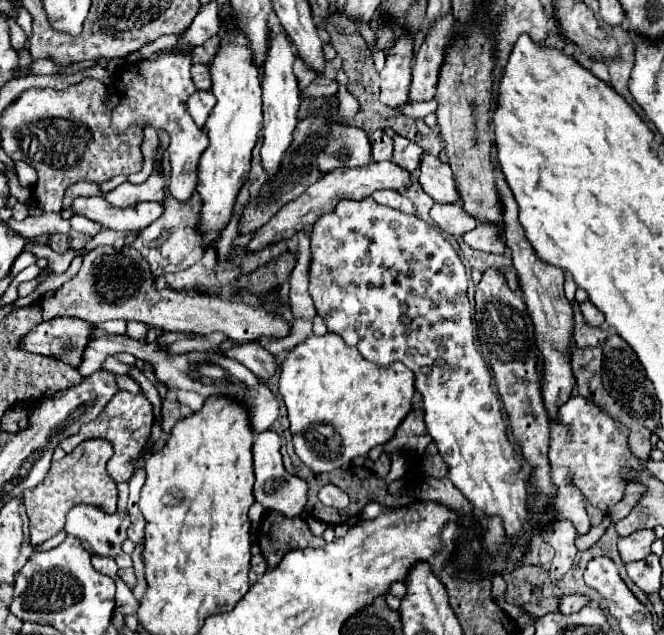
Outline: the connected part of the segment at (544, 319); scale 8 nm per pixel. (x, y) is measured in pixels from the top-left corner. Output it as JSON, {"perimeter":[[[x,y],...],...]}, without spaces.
{"perimeter":[[[499,172],[497,176],[497,188],[501,194],[501,204],[503,204],[503,232],[505,232],[505,244],[513,252],[513,266],[517,270],[521,294],[525,298],[529,316],[535,326],[535,340],[539,348],[539,362],[541,362],[541,372],[543,372],[543,398],[545,398],[545,408],[549,412],[551,420],[557,420],[557,410],[571,398],[573,388],[575,388],[575,376],[571,368],[571,350],[573,350],[573,308],[569,300],[565,298],[563,292],[563,282],[565,274],[561,268],[549,266],[543,260],[539,260],[529,246],[529,240],[525,238],[523,226],[519,222],[519,208],[517,202]]]}

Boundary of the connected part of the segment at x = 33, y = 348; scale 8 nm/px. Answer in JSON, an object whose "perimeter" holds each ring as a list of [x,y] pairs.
{"perimeter":[[[77,318],[43,320],[21,338],[21,350],[55,356],[71,366],[79,366],[91,332],[93,324]]]}

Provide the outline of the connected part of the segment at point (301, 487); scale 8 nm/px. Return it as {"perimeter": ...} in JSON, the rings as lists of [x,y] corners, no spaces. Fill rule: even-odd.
{"perimeter":[[[271,430],[257,434],[255,444],[253,444],[253,460],[255,460],[255,500],[265,508],[265,510],[277,510],[281,514],[285,514],[287,518],[295,518],[295,516],[303,516],[305,514],[305,506],[307,506],[307,490],[309,484],[299,478],[299,476],[291,476],[285,468],[283,468],[283,458],[281,458],[281,442],[279,436]]]}

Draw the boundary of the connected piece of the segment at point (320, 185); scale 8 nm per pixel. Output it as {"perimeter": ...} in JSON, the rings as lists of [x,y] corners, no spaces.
{"perimeter":[[[375,162],[373,166],[363,166],[363,168],[337,168],[333,172],[323,174],[313,186],[309,186],[297,200],[285,204],[265,226],[261,226],[261,230],[257,230],[255,238],[247,244],[247,250],[259,250],[271,242],[279,242],[279,240],[291,240],[303,226],[313,224],[319,216],[323,216],[325,212],[331,212],[337,202],[341,198],[349,198],[349,200],[361,200],[365,196],[371,196],[375,190],[405,190],[413,184],[411,174],[407,170],[403,170],[401,166],[397,166],[395,162]]]}

